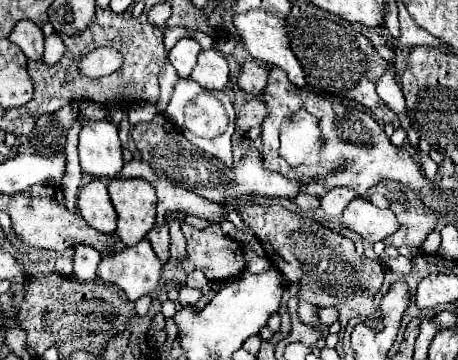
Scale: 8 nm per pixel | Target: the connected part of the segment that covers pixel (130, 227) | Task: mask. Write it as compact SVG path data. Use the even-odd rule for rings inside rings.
M112 179L108 183L112 205L118 213L116 235L124 245L142 241L156 221L156 191L144 179Z

